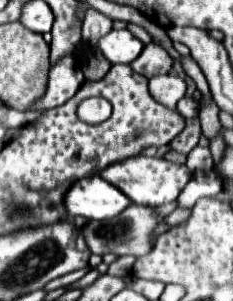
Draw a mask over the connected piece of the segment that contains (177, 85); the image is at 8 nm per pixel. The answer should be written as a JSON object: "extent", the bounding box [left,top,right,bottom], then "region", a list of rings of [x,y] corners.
{"extent":[150,75,186,109],"region":[[[158,75],[150,79],[150,95],[158,99],[166,109],[176,109],[176,103],[184,97],[186,83],[174,75]]]}

